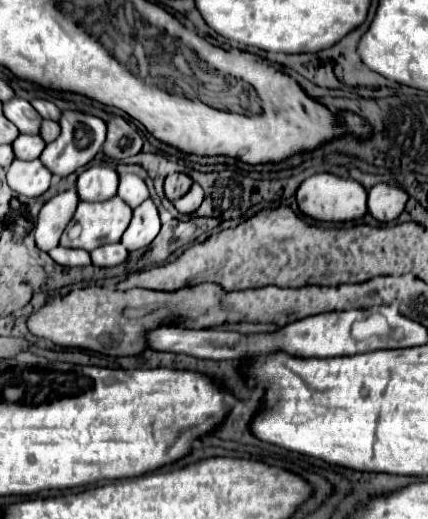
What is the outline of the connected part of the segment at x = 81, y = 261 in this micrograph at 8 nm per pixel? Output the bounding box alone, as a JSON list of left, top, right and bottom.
[48,245,90,267]

